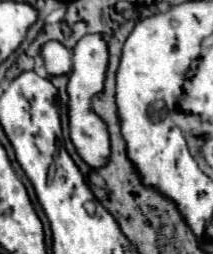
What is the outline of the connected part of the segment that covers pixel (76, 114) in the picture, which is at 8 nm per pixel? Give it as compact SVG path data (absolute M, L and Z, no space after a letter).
M85 34L71 50L73 54L73 68L69 72L69 130L71 140L81 154L81 158L93 166L100 168L105 165L110 156L110 138L107 126L97 114L91 112L91 98L101 92L104 87L105 73L109 64L107 42L103 34Z

